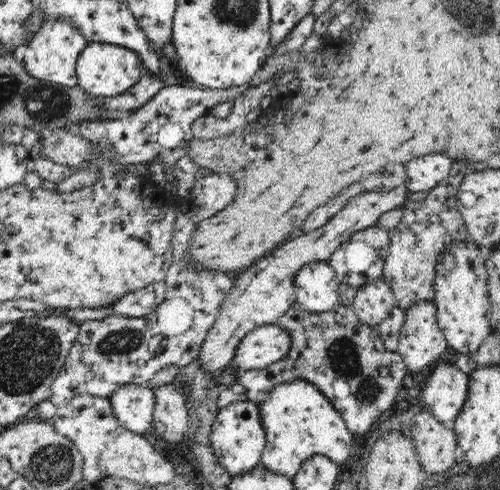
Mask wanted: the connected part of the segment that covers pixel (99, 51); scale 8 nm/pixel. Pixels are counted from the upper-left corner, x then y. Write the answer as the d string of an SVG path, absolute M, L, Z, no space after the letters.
M89 43L79 55L76 72L78 86L89 95L95 98L115 98L135 87L137 82L147 74L147 68L144 68L142 59L134 50L107 43Z

